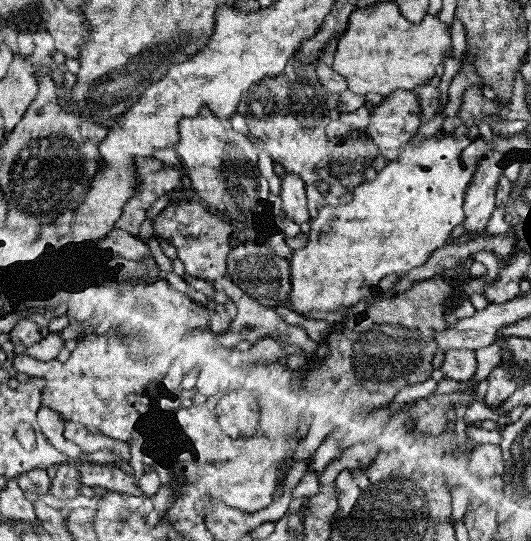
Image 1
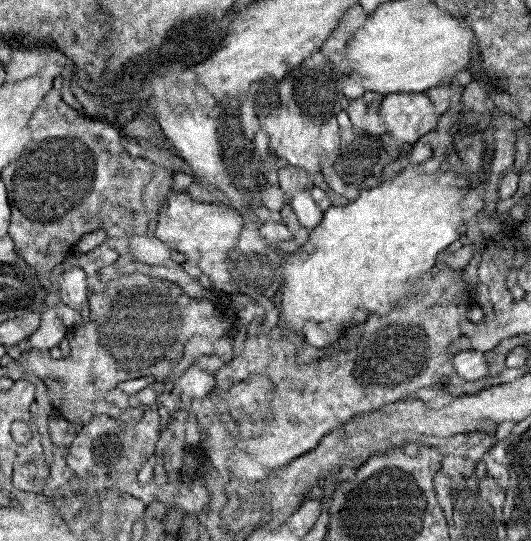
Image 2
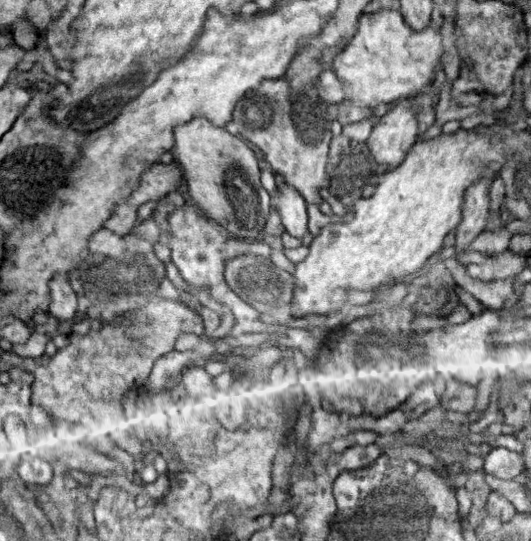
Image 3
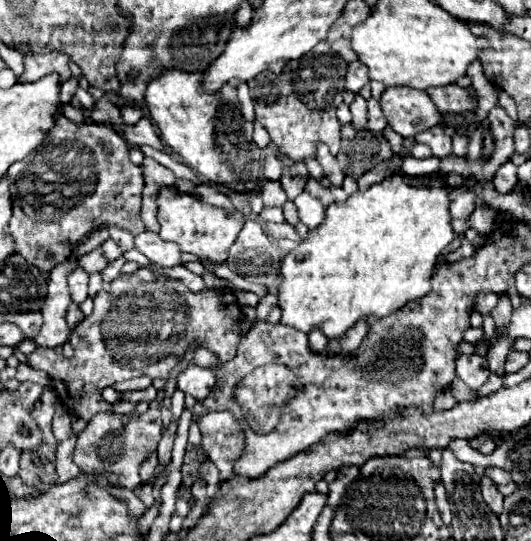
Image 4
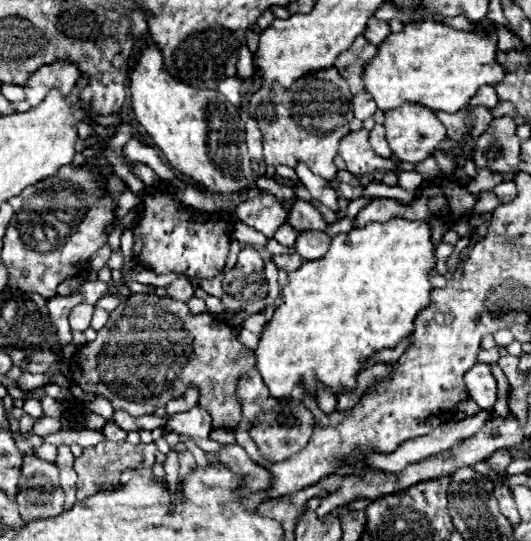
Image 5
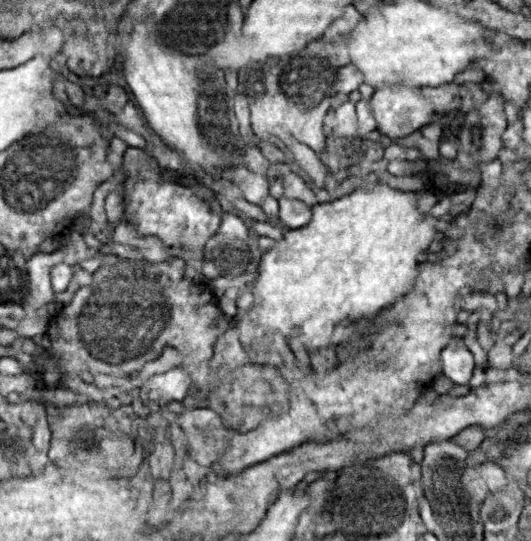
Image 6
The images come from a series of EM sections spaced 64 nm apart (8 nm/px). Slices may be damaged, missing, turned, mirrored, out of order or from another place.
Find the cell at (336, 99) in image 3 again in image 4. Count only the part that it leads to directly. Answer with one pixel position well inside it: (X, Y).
(358, 75)

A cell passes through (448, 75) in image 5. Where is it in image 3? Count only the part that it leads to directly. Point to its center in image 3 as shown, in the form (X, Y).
(387, 62)

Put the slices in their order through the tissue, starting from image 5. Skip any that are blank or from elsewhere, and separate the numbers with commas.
5, 6, 4, 2, 1, 3

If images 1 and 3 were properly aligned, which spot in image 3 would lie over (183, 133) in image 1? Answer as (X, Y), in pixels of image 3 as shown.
(176, 135)

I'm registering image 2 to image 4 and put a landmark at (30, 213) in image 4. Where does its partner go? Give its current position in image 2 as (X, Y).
(28, 213)

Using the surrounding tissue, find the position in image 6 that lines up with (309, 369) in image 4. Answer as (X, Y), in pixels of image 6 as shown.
(287, 368)

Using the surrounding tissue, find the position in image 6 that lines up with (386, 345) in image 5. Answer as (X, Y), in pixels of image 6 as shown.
(365, 316)

